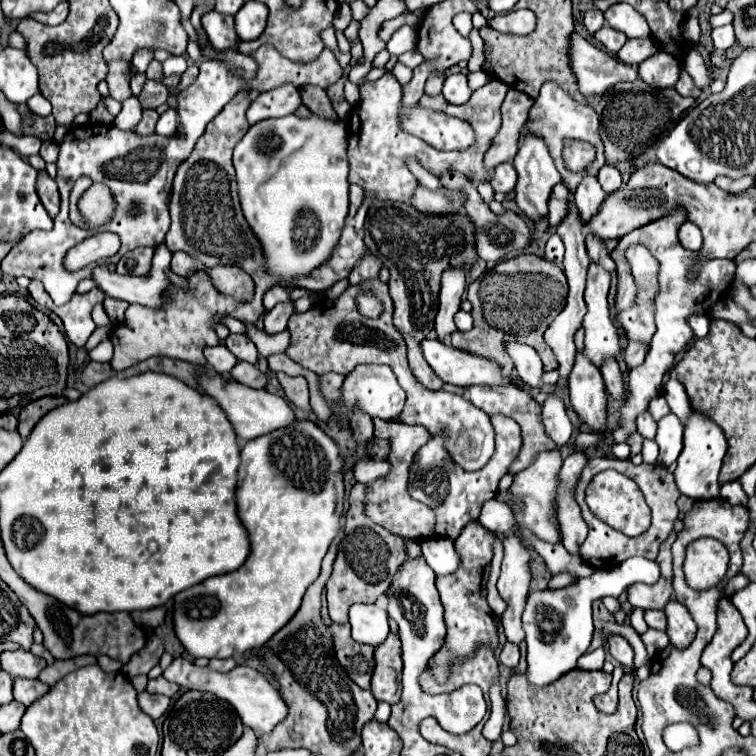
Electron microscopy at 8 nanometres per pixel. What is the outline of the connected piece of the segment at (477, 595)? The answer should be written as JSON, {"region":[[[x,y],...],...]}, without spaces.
{"region":[[[470,523],[460,537],[454,541],[456,553],[460,555],[460,565],[452,575],[438,575],[436,577],[436,587],[440,591],[440,599],[444,605],[444,619],[446,619],[446,639],[444,645],[434,653],[434,657],[430,659],[430,673],[434,675],[434,679],[438,683],[446,683],[448,681],[448,669],[452,667],[454,659],[468,659],[476,653],[476,647],[486,645],[492,651],[498,649],[500,639],[498,639],[498,627],[496,627],[496,619],[492,609],[488,607],[486,601],[486,587],[482,585],[482,577],[484,571],[492,559],[492,535],[488,531],[484,531],[484,527],[480,523]]]}

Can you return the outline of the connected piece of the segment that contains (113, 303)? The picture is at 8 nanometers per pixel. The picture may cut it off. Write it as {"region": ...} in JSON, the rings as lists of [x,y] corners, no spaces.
{"region":[[[106,297],[106,299],[104,299],[104,309],[106,309],[106,315],[108,315],[114,323],[120,323],[120,321],[124,319],[124,311],[128,309],[128,303],[118,301],[118,299],[112,299],[112,297]]]}

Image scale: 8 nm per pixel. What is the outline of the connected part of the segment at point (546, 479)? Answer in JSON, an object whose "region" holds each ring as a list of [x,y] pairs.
{"region":[[[540,451],[540,455],[534,457],[532,465],[522,469],[520,473],[514,475],[514,483],[508,489],[508,493],[512,497],[516,497],[522,507],[516,507],[510,503],[512,511],[514,511],[514,519],[518,525],[530,529],[538,539],[548,541],[548,543],[556,543],[560,541],[560,531],[558,525],[554,525],[550,521],[550,517],[556,515],[556,495],[558,495],[558,473],[560,473],[560,451]]]}

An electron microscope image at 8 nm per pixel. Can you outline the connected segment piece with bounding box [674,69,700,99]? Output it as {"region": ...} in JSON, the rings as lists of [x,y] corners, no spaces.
{"region":[[[682,69],[682,73],[680,73],[680,79],[678,79],[678,83],[674,85],[674,89],[682,95],[682,97],[698,97],[700,95],[700,89],[694,85],[694,81],[692,81],[692,77]]]}

